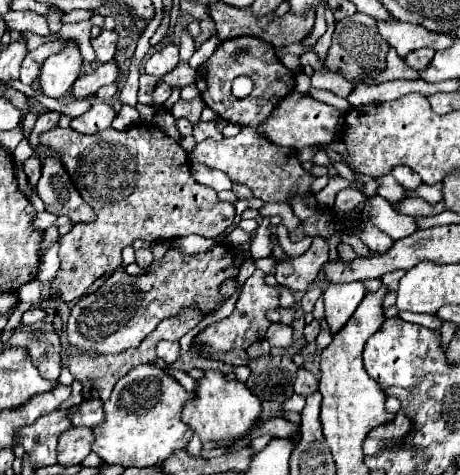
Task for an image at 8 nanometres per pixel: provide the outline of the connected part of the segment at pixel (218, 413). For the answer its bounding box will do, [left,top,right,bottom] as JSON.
[182,370,260,442]

